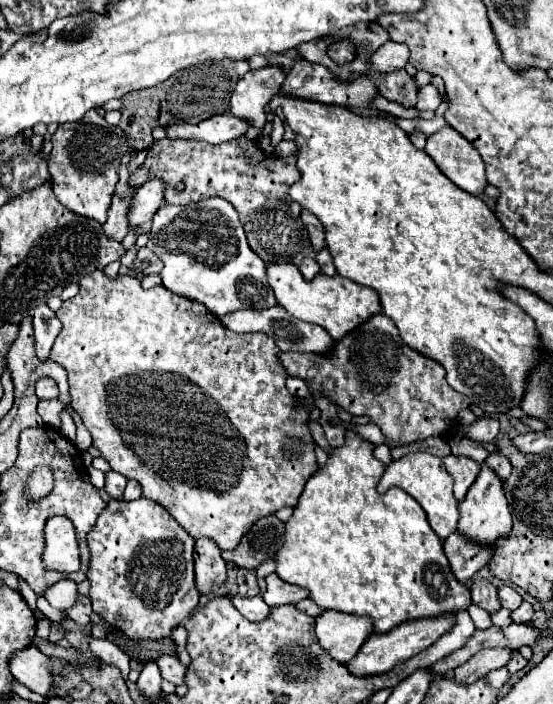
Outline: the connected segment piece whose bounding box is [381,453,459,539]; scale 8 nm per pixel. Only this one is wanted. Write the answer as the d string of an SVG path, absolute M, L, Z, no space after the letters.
M409 453L401 459L393 461L383 477L381 477L381 493L385 493L389 487L399 487L407 491L427 513L431 529L439 535L439 539L447 539L457 529L457 499L453 497L453 477L445 471L443 461L431 453Z

